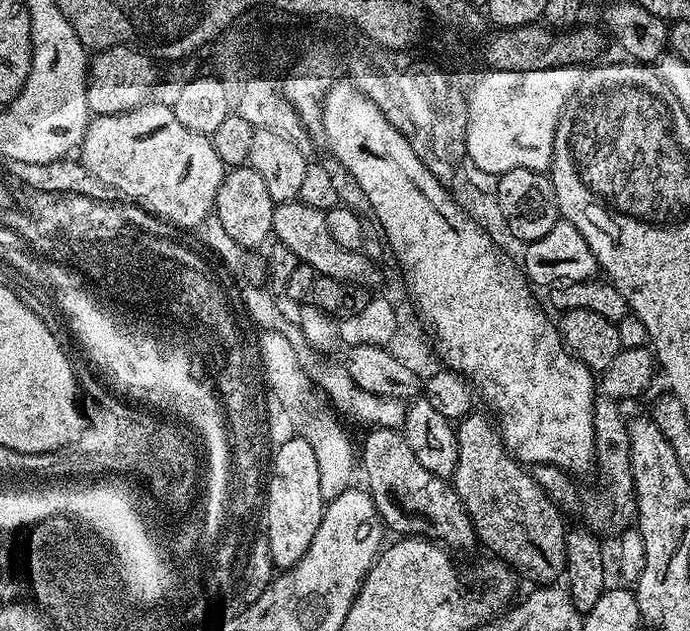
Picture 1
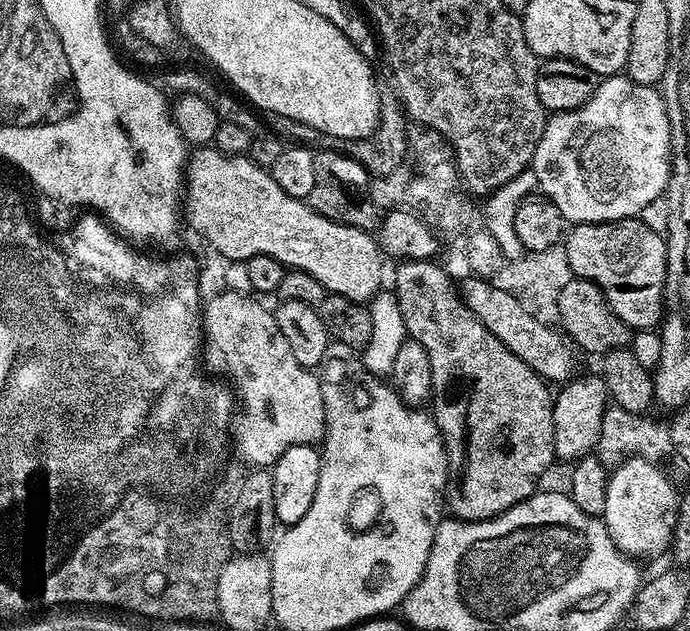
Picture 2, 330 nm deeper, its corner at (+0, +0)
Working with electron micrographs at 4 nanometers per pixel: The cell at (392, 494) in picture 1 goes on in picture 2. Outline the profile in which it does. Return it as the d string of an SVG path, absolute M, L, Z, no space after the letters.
M225 291L213 299L220 316L216 340L221 375L232 379L236 387L238 411L233 427L239 441L236 453L252 470L268 470L295 444L319 445L326 435L324 389L313 369L303 368L290 350L271 311L259 304L255 295Z

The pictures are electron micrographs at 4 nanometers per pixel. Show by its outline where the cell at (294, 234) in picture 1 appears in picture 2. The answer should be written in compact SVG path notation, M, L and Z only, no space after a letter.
M472 274L468 279L461 279L458 287L466 306L474 310L482 326L486 326L486 330L490 330L494 338L501 340L515 356L522 358L522 362L526 362L536 373L544 377L545 381L567 382L573 379L575 372L572 371L576 368L577 356L573 345L555 327L533 318L504 286L498 286L491 279L481 279Z

